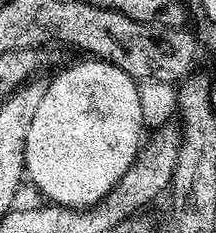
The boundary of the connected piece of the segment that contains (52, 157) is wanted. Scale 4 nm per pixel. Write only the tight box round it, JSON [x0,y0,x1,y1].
[24,61,146,208]

